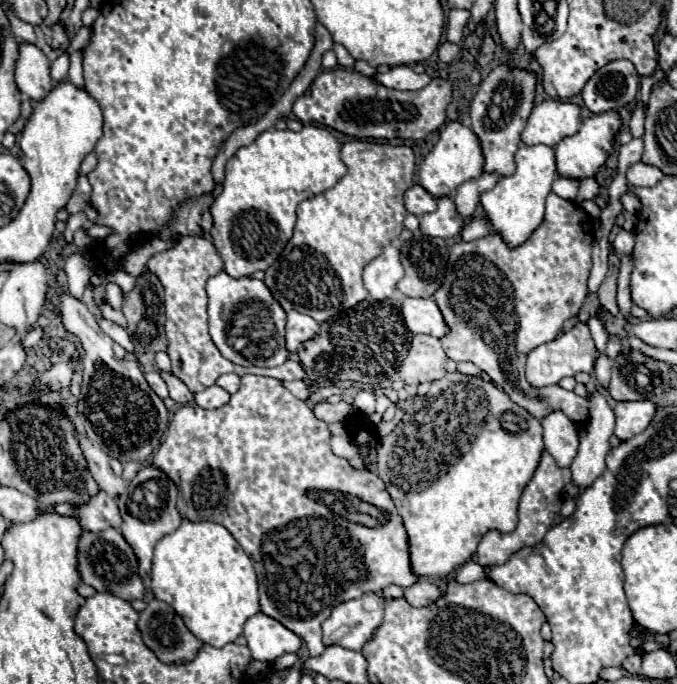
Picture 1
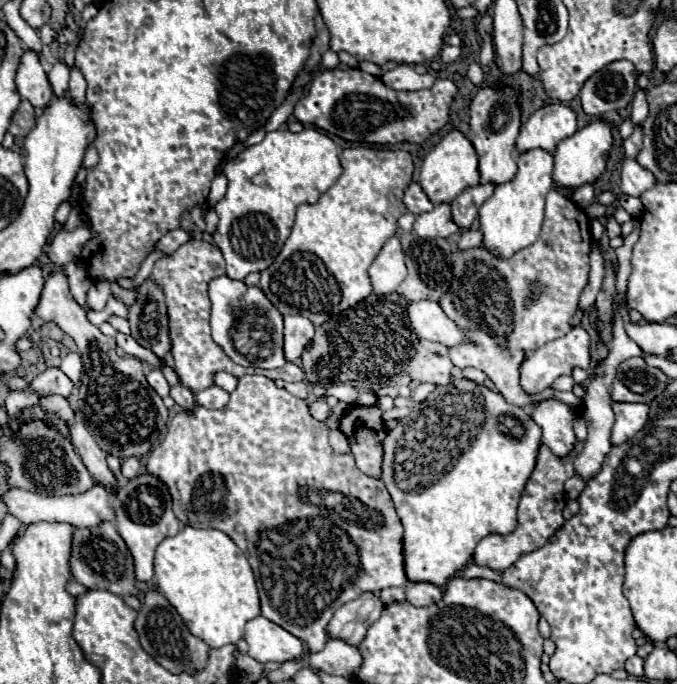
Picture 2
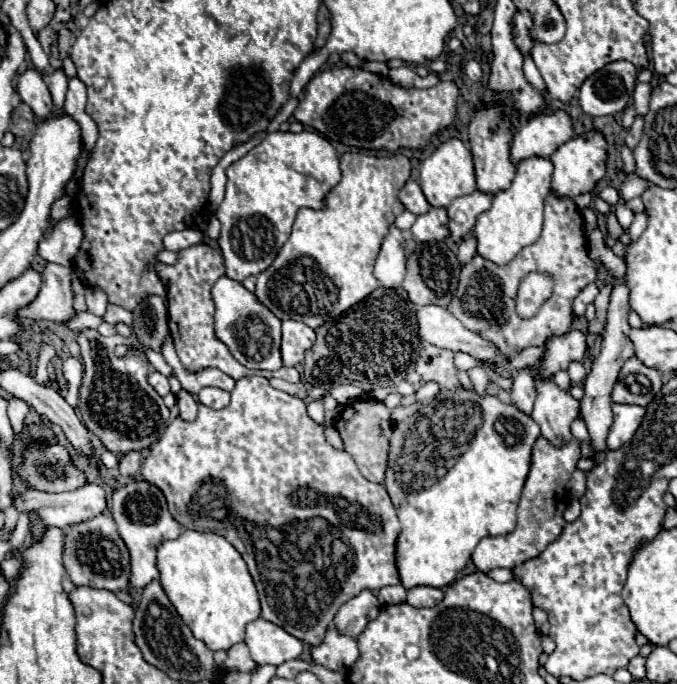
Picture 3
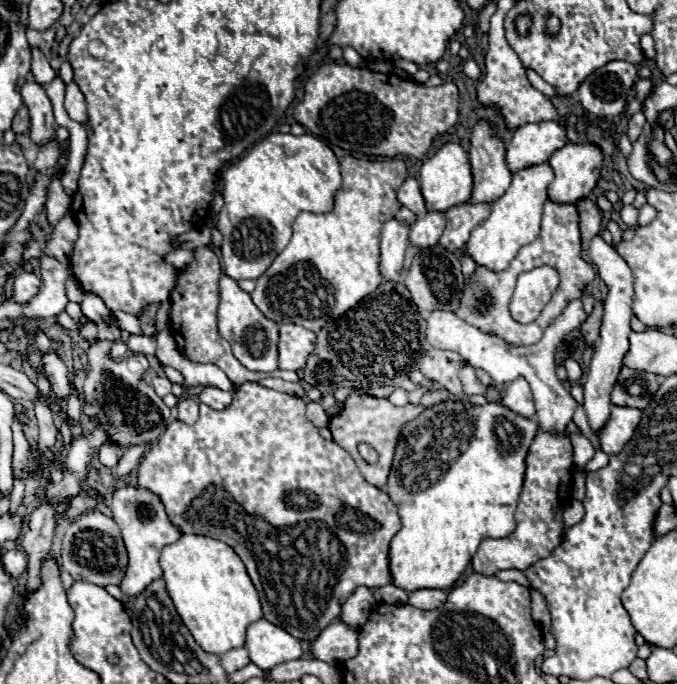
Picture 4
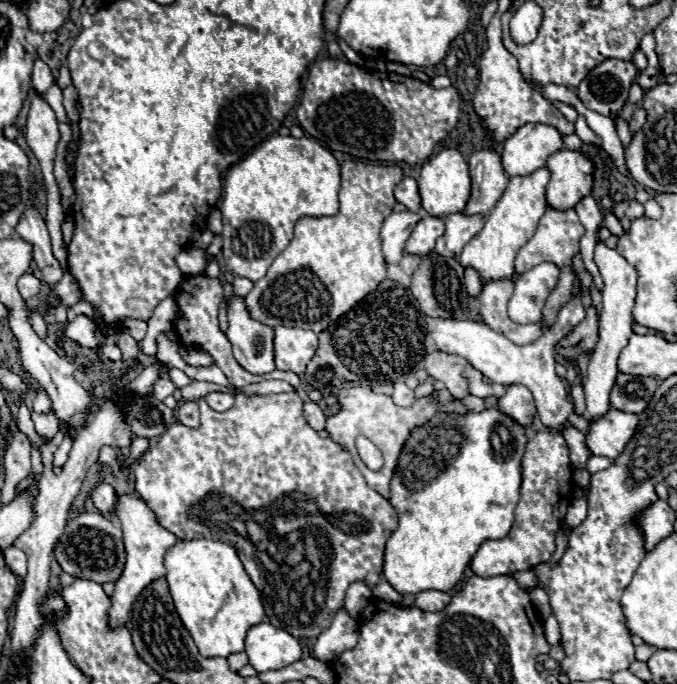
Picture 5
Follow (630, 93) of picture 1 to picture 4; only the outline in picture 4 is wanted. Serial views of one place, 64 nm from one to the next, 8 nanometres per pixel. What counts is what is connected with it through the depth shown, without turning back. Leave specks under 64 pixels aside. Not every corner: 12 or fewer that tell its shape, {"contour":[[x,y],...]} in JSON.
{"contour":[[608,62],[580,88],[582,108],[614,118],[626,108],[638,68]]}

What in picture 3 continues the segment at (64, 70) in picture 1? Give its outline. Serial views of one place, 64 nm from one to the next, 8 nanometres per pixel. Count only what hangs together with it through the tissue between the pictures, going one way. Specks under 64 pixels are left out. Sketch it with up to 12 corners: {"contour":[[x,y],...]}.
{"contour":[[62,70],[46,78],[46,86],[54,100],[56,116],[64,116],[64,96],[68,78]]}

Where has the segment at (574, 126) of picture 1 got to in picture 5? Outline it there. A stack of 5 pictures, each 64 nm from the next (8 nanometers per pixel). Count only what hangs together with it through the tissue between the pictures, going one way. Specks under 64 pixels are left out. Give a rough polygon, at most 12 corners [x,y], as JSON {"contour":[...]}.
{"contour":[[524,124],[504,142],[508,176],[530,176],[562,148],[546,124]]}

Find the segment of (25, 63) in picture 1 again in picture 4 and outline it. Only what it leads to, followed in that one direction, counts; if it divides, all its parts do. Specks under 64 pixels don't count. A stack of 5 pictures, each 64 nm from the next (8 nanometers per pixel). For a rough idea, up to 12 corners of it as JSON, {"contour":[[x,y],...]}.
{"contour":[[22,86],[30,110],[30,140],[46,146],[56,138],[56,122],[44,88]]}

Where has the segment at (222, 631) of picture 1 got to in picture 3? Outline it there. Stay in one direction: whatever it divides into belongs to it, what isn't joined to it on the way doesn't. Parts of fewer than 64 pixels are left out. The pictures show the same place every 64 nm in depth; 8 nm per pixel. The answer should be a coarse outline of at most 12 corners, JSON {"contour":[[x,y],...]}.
{"contour":[[226,538],[160,544],[164,592],[212,652],[244,642],[260,602]]}

